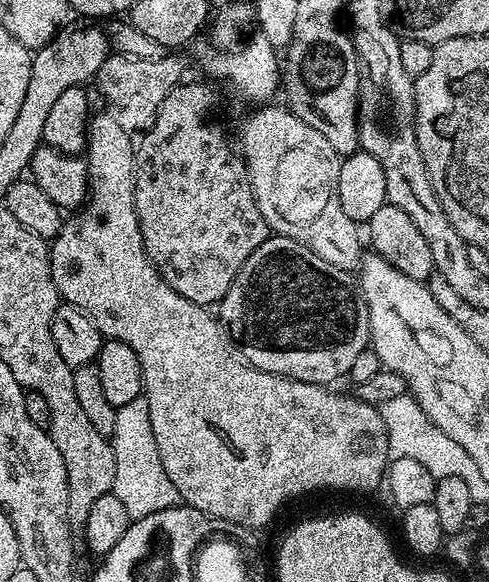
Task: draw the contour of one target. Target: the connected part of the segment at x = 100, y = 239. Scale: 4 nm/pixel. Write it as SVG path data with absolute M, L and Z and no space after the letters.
M101 144L97 148L97 156L88 157L89 187L91 189L83 207L74 211L73 216L62 223L59 234L54 236L49 250L51 274L57 287L57 295L66 304L74 304L93 317L102 337L111 340L122 340L139 354L139 366L145 383L143 395L151 410L151 430L155 430L155 446L159 446L159 458L163 458L163 470L167 470L167 478L175 482L178 497L188 507L206 512L214 521L230 520L239 522L239 526L247 526L261 530L264 524L273 520L273 515L284 506L288 500L296 496L305 496L308 492L369 492L372 488L381 488L386 479L386 469L389 466L389 447L387 446L387 430L381 417L378 405L368 404L357 399L356 395L344 396L341 392L332 392L332 387L311 382L299 382L286 376L276 376L270 372L259 370L241 355L233 337L229 335L224 324L216 315L213 316L208 307L187 302L183 294L171 290L171 286L159 274L157 267L151 262L147 250L143 246L143 234L139 230L137 211L135 210L135 182L133 176L137 173L135 152L132 147L117 153L113 144Z

